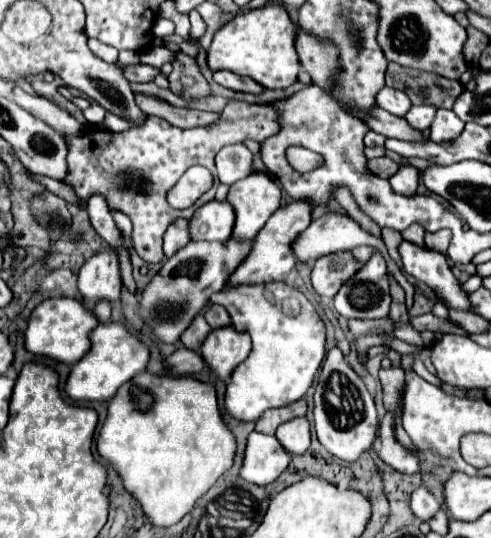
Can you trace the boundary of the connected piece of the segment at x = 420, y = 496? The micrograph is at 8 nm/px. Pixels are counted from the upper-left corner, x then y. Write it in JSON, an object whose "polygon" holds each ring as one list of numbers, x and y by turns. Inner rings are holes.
{"polygon":[[420,485,418,489,412,491,410,509,414,511,414,515,420,521,428,521,440,509,440,503,436,501,436,497,430,493,430,489,426,485]]}

